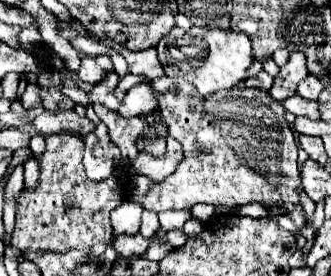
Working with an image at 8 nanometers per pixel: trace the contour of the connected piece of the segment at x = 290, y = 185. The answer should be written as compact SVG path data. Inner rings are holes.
M161 77L151 83L153 95L159 101L159 109L163 121L169 127L169 135L177 139L183 147L183 161L177 171L155 183L145 175L135 175L127 189L127 199L135 201L147 211L167 211L167 209L191 209L195 203L211 203L213 207L237 207L247 203L263 203L277 205L289 211L289 217L301 229L307 219L299 205L297 187L301 185L301 175L297 169L297 141L295 135L285 121L285 109L279 101L275 101L269 93L261 89L233 87L229 91L217 91L217 95L199 95L199 91L185 83L185 79Z

